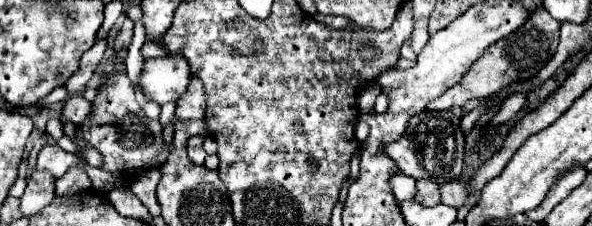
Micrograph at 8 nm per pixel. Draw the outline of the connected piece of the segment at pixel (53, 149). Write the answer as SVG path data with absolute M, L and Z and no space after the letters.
M46 144L38 152L36 170L48 170L48 172L52 172L54 178L64 176L66 170L70 170L72 166L80 166L82 168L84 164L82 164L82 160L76 154L64 152L58 144Z

